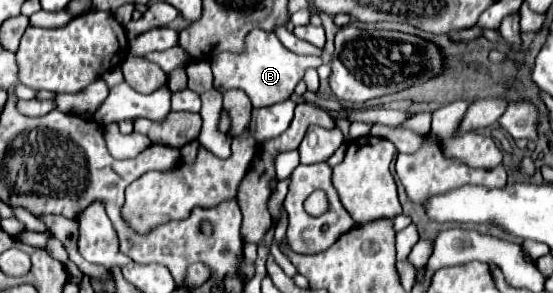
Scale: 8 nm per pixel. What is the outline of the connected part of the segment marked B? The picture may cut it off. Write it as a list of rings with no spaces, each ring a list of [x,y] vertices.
[[[253,29],[247,35],[245,51],[241,55],[221,53],[211,67],[217,91],[225,93],[229,89],[243,89],[249,95],[253,107],[267,107],[285,101],[293,93],[293,87],[303,79],[303,73],[309,67],[309,57],[291,53],[287,47],[283,47],[275,33]]]

